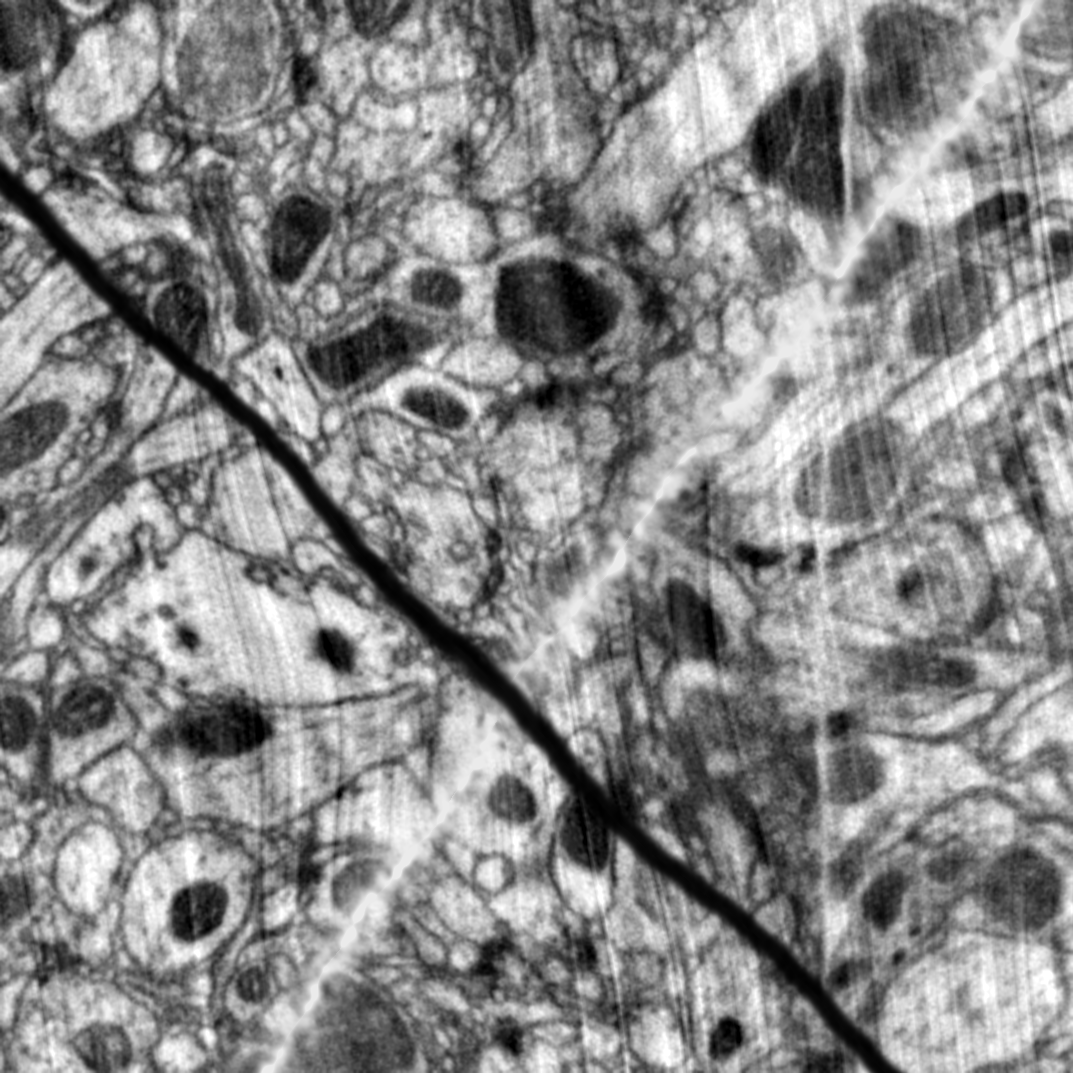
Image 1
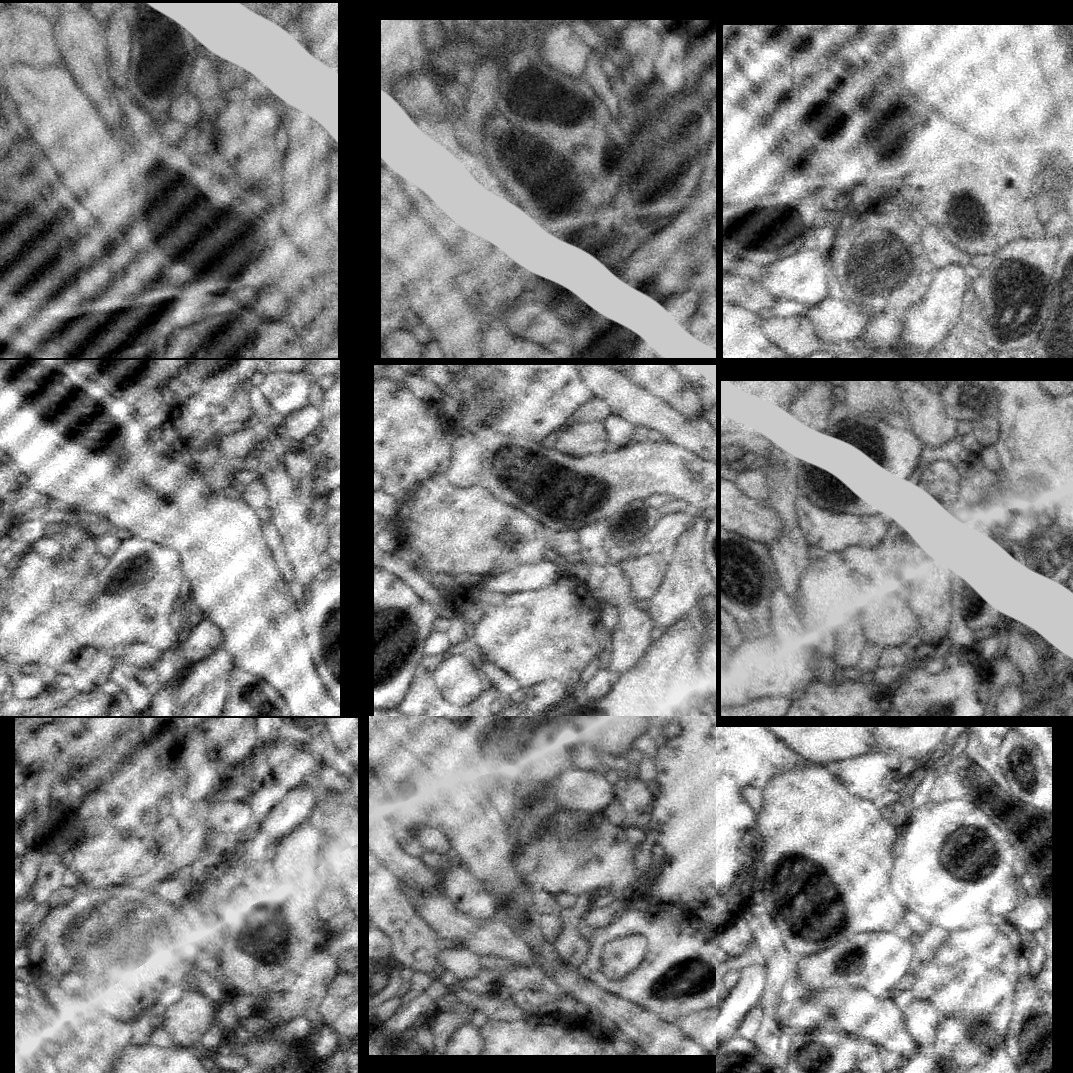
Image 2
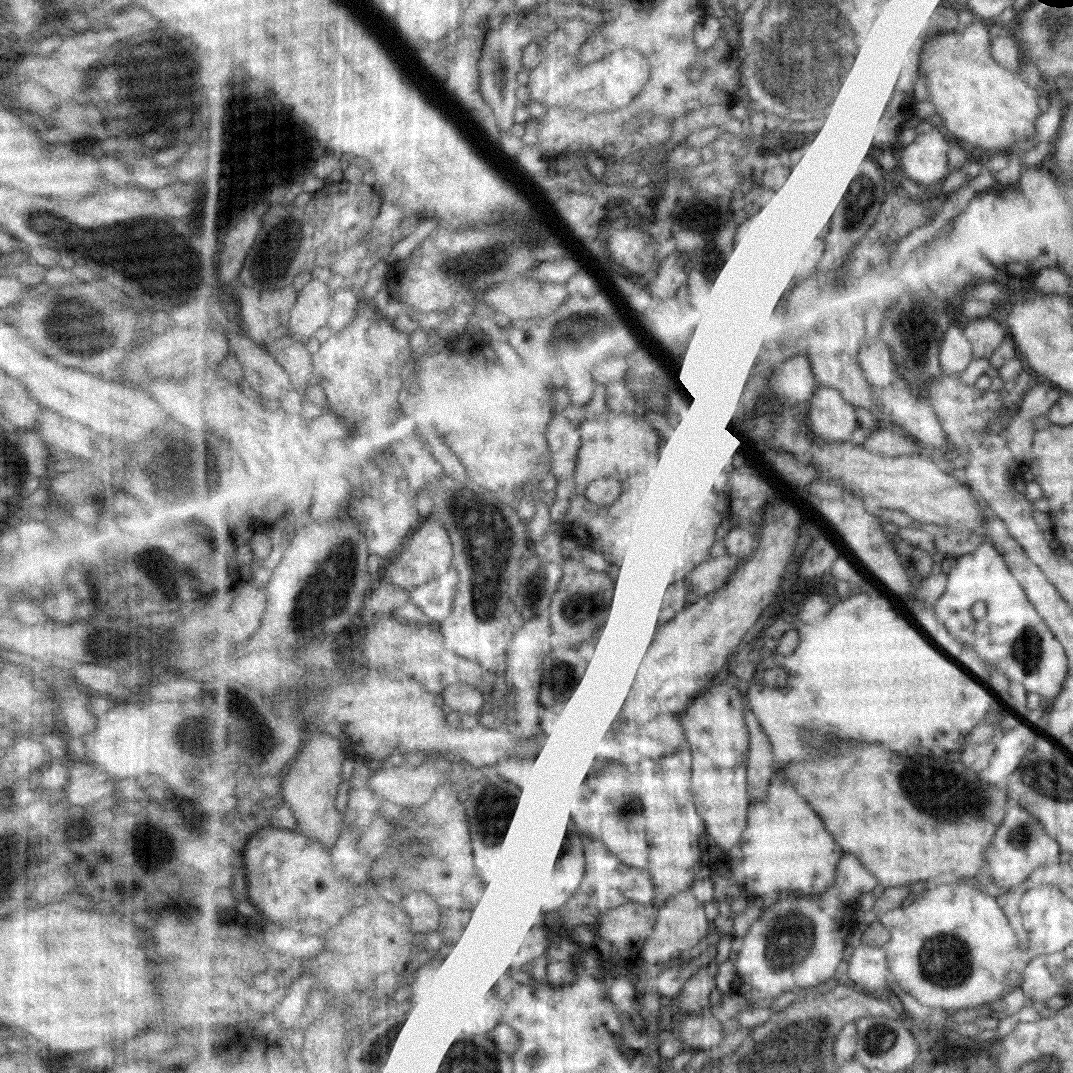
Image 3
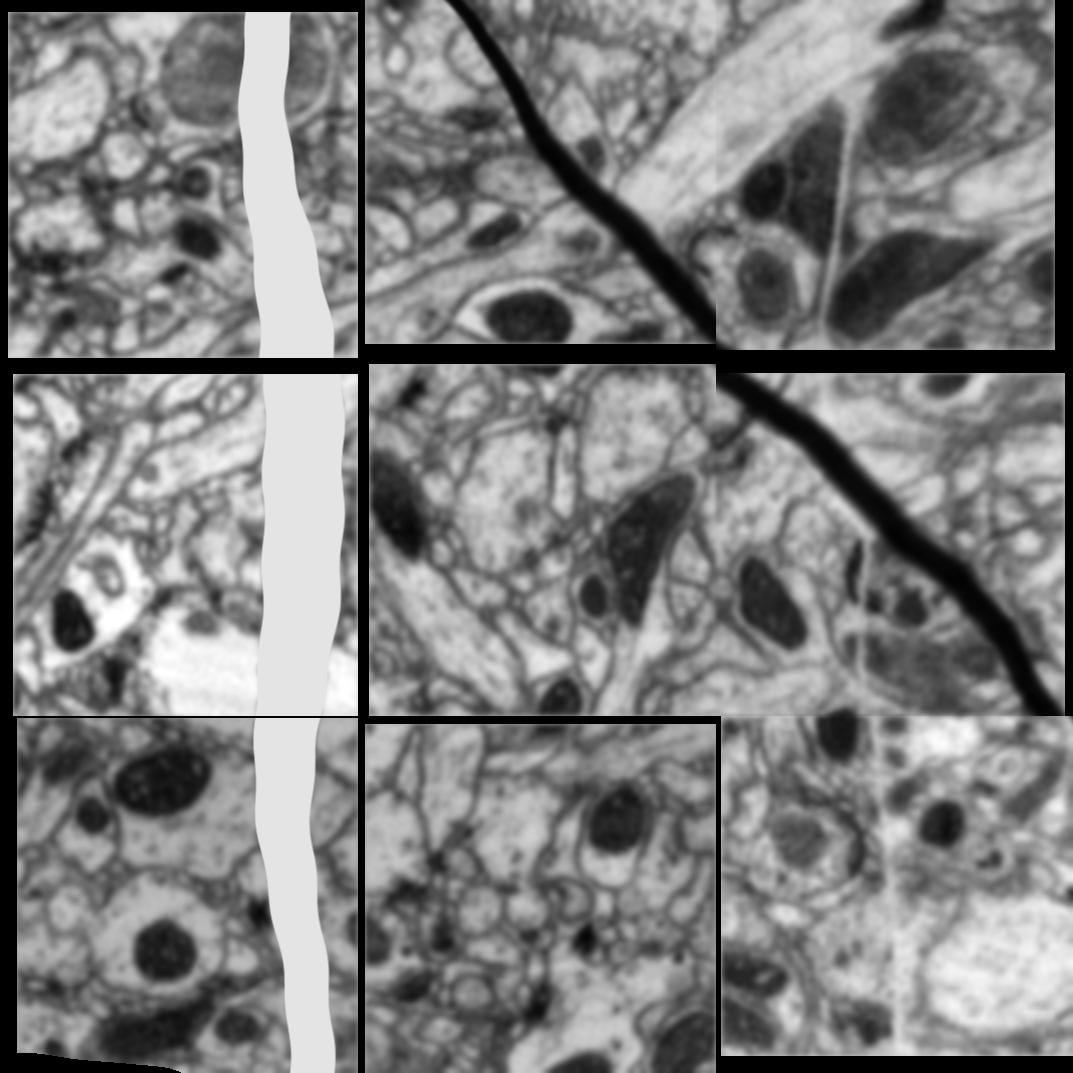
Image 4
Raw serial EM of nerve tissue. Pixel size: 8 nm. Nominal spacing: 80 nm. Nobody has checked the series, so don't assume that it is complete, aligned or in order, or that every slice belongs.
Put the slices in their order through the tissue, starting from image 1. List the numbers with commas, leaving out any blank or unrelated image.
1, 3, 4, 2

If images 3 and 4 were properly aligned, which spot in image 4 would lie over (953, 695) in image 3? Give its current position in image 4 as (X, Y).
(160, 694)

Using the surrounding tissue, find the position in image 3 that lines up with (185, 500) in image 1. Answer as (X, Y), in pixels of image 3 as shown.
(938, 567)

